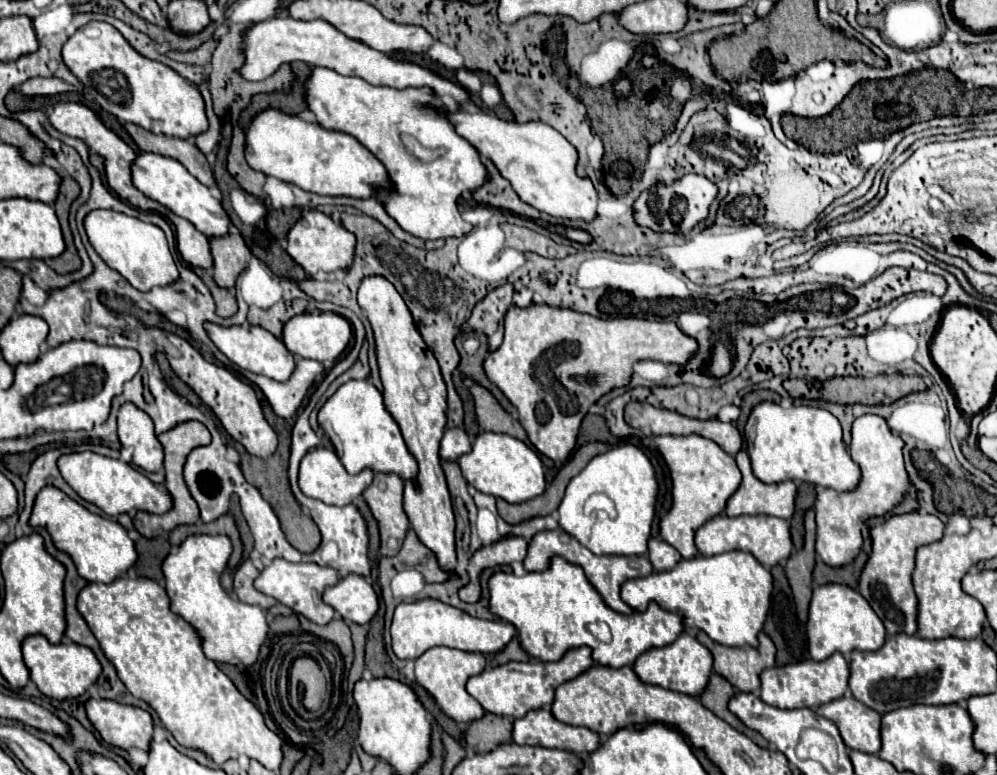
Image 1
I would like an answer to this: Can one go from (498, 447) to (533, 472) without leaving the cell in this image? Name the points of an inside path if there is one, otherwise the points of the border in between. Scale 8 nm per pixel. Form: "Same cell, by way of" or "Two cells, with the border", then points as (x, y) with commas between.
Same cell, by way of (519, 473)

